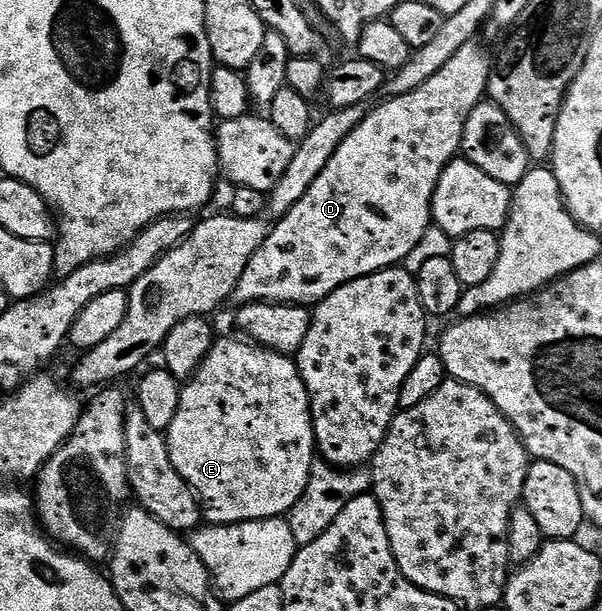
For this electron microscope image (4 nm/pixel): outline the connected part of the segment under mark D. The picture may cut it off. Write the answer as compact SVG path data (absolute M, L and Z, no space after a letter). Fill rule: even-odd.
M474 40L464 44L460 48L460 52L456 52L456 56L452 56L452 60L448 60L448 64L444 64L444 68L440 68L440 72L436 72L436 76L432 76L432 80L420 84L420 88L416 88L416 92L408 92L408 96L396 96L379 101L379 106L375 110L373 107L367 113L366 119L351 132L348 140L344 140L344 144L340 144L340 148L336 148L336 156L332 156L332 160L328 160L324 172L320 172L320 176L316 176L316 180L312 180L312 188L308 188L308 192L304 192L304 196L284 217L273 223L270 234L264 240L264 244L260 244L256 256L252 256L252 260L248 260L248 268L244 268L244 276L240 276L240 284L236 284L234 289L233 301L238 306L247 306L253 302L285 302L291 306L310 308L325 300L332 292L336 292L336 288L340 288L352 280L405 263L408 252L412 252L412 248L416 248L416 244L420 244L420 236L424 236L424 232L432 224L433 194L440 183L441 174L448 168L451 161L459 157L464 136L464 124L468 124L468 116L472 116L472 108L476 108L476 104L487 97L486 86L490 83L492 58L486 55L484 47L477 46L477 44L478 42Z

